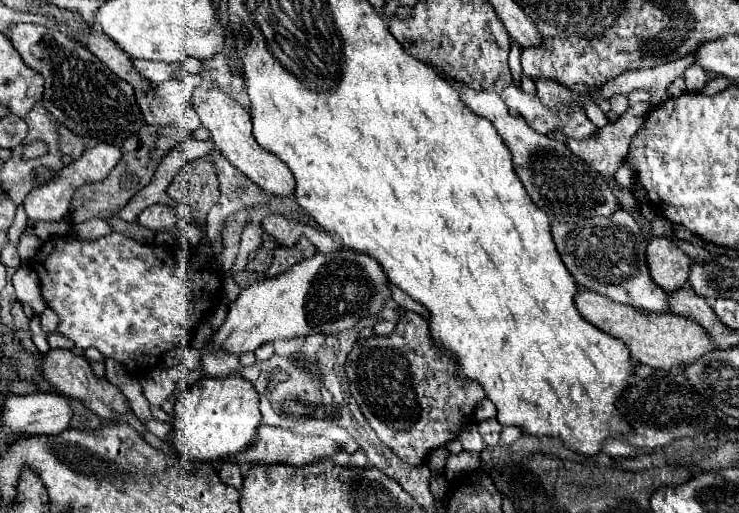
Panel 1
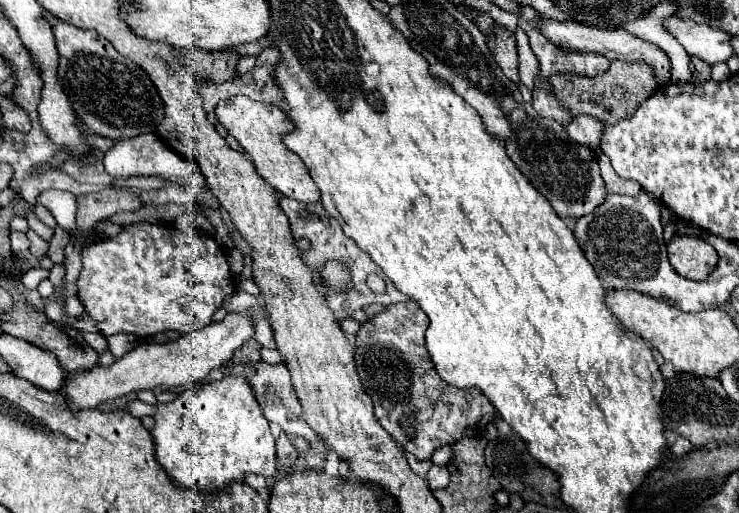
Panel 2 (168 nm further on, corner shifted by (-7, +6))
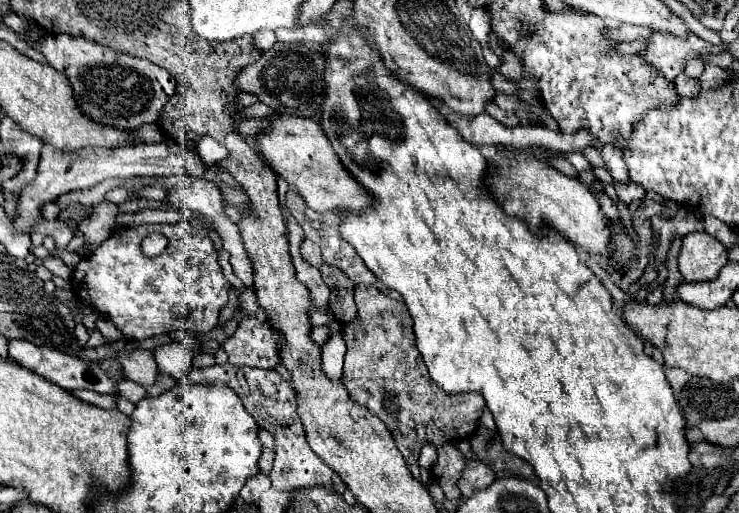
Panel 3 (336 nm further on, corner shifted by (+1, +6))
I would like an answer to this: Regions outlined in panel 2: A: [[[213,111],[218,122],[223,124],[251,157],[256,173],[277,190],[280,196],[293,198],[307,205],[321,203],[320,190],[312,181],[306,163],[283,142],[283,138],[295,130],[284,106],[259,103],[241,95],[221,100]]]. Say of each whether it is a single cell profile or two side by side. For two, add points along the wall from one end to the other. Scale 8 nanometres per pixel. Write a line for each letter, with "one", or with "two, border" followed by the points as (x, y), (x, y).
A: one

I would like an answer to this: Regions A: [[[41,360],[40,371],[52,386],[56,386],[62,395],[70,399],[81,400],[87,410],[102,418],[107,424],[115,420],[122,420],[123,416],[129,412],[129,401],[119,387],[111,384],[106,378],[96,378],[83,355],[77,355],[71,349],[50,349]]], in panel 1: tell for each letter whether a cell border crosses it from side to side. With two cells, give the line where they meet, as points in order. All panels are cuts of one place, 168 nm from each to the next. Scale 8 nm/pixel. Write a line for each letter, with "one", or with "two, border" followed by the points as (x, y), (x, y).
A: one

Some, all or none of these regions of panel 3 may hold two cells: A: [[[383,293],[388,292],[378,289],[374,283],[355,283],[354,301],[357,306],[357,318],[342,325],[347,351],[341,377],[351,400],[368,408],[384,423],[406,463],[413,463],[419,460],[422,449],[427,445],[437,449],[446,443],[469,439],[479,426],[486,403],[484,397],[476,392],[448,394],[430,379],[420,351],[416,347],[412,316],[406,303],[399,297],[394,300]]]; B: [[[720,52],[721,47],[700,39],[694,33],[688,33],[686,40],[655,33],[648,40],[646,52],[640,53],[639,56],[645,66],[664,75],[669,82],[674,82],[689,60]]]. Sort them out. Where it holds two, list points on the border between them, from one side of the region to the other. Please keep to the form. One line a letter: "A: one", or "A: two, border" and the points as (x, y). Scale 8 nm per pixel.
A: one
B: one

